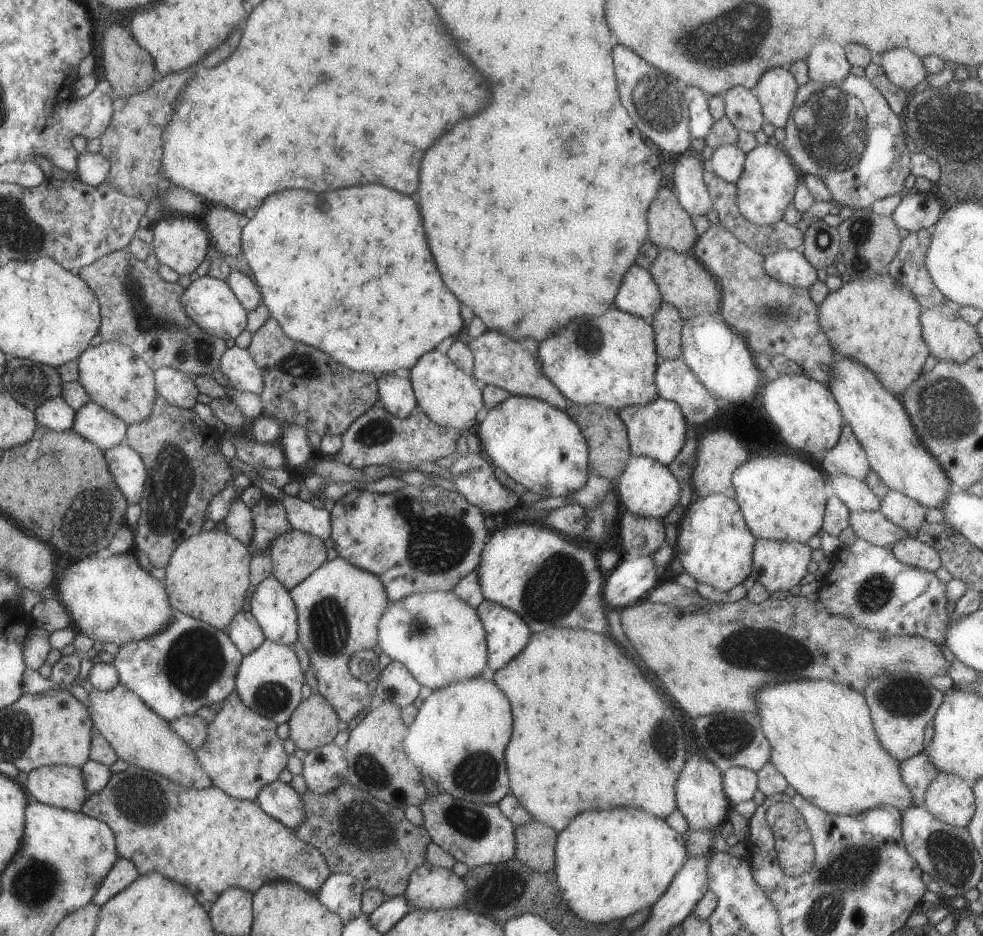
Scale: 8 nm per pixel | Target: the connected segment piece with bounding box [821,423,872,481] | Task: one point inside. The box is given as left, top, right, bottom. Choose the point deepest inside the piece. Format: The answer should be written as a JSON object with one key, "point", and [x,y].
{"point":[848,457]}

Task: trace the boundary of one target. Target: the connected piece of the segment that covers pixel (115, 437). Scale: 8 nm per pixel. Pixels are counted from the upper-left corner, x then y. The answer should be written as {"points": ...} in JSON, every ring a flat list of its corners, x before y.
{"points":[[88,401,75,411,74,429,103,451,127,443,127,424,113,412]]}

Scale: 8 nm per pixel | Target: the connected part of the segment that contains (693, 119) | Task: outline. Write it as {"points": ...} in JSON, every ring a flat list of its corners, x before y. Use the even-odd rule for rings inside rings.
{"points":[[688,86,683,92,689,106,689,129,694,139,705,139,716,122,710,112,709,97,700,87]]}

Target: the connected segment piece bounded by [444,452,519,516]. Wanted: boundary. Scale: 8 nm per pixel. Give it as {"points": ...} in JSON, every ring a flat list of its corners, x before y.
{"points":[[470,453,466,456,455,455,446,462,454,476,452,481,456,486,456,492,460,493,468,502,478,507,486,516,494,514,507,514,518,504,519,496,498,481,494,475,492,466,488,464,486,455,481,453]]}

